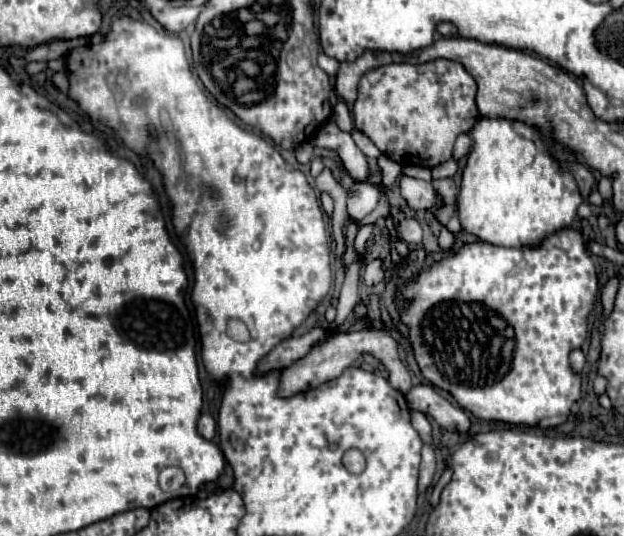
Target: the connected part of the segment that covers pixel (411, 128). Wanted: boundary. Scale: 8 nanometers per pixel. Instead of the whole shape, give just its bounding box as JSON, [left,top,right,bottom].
[353,59,477,169]

